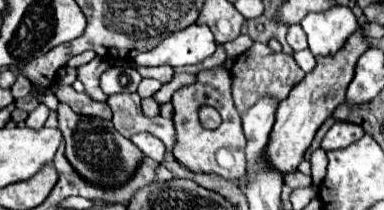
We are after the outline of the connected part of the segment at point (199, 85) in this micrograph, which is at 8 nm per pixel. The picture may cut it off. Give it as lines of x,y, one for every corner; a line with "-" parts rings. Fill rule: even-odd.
220,65
210,71
202,71
196,77
198,81
194,85
178,89
172,97
174,103
172,123
176,131
176,143
172,147
172,155
182,167
186,167
192,173
216,173
228,181
242,181
242,177
246,177
246,157
244,157
246,137
242,133
240,113
232,103
230,73
224,65
-
204,105
214,107
222,117
222,125
214,131
204,129
198,121
198,109

